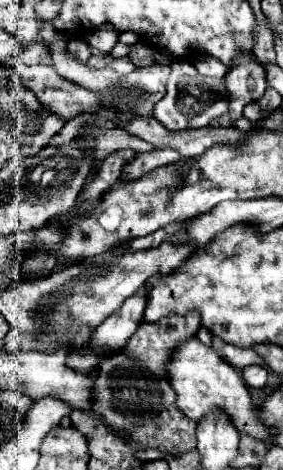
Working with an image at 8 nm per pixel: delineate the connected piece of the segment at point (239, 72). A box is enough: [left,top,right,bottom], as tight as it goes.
[222,55,266,127]

